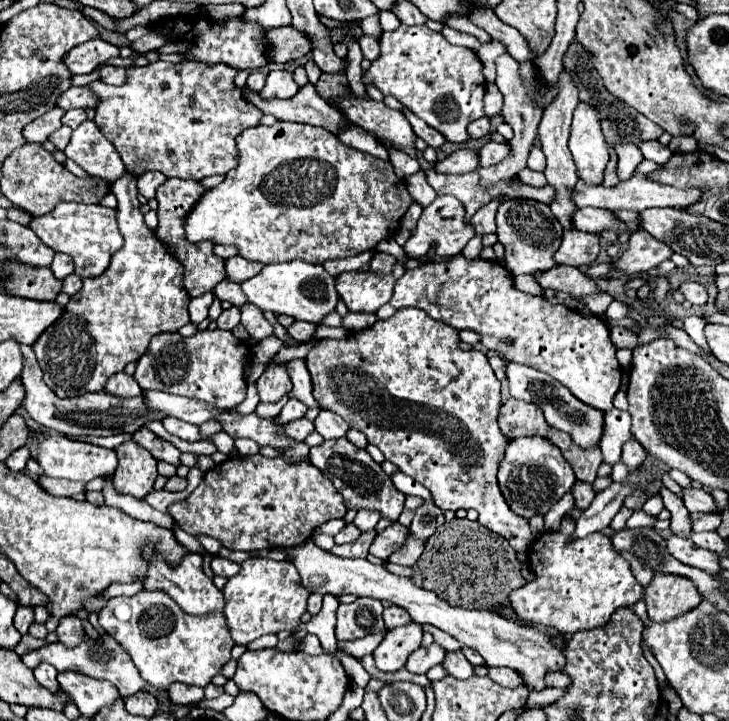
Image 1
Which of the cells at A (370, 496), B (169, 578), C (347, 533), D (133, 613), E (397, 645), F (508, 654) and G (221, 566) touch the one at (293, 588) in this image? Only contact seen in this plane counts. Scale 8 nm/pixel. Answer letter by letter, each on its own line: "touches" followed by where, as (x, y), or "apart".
A: apart
B: touches (224, 602)
C: apart
D: touches (228, 629)
E: apart
F: touches (298, 575)
G: touches (236, 573)

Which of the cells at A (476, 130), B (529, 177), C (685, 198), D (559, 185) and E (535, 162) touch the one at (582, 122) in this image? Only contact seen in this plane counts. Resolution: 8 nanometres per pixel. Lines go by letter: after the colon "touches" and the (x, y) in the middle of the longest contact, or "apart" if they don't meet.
A: apart
B: apart
C: touches (589, 185)
D: touches (568, 143)
E: apart

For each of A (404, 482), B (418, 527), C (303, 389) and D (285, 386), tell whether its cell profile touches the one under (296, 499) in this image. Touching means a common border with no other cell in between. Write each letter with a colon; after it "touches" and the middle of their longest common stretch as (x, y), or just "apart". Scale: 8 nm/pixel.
A: apart
B: apart
C: apart
D: apart

